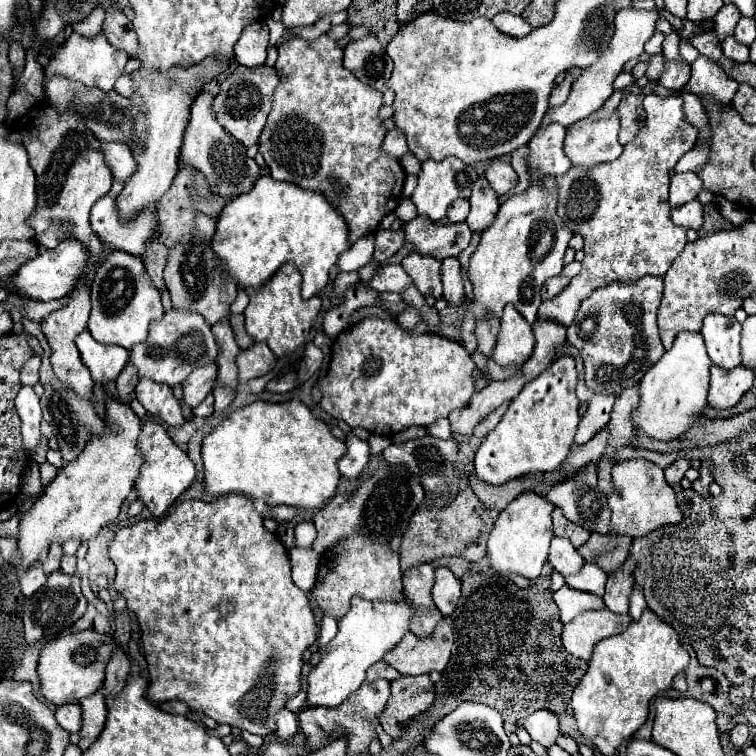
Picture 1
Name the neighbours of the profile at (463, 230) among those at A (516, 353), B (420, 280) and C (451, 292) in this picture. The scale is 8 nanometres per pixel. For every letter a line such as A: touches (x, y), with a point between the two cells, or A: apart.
A: apart
B: touches (427, 254)
C: touches (450, 256)

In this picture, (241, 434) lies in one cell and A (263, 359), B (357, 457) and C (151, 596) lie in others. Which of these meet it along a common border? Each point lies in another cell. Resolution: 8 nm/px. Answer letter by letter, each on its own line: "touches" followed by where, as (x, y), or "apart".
A: apart
B: touches (339, 458)
C: touches (234, 493)

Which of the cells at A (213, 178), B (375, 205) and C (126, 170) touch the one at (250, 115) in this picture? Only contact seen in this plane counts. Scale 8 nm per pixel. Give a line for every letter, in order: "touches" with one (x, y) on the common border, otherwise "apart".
A: touches (225, 127)
B: touches (272, 103)
C: apart

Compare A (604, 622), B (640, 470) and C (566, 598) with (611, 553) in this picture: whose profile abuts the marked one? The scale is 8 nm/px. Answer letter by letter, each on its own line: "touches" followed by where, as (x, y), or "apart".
A: apart
B: touches (623, 534)
C: apart

